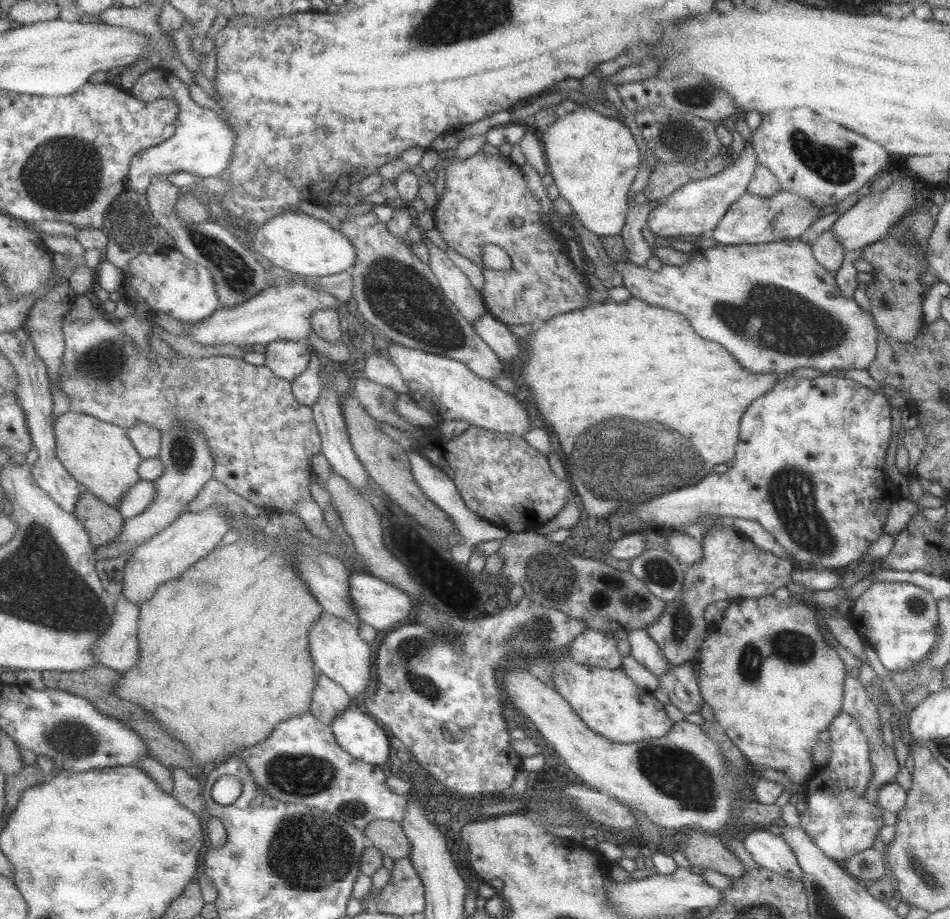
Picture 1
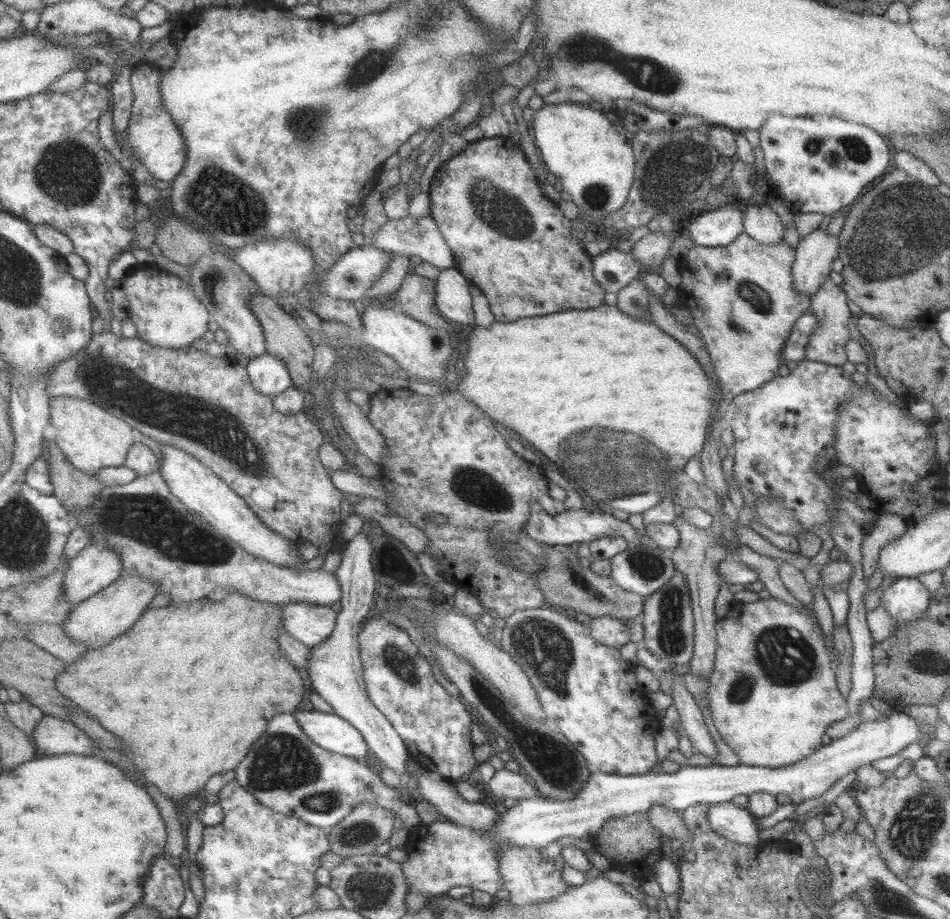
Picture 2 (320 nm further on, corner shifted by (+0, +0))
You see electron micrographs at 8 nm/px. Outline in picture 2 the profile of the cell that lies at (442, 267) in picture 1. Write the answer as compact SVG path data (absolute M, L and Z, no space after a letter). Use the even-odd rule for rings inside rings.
M410 215L405 219L389 219L375 233L372 240L367 244L375 245L387 252L393 254L402 254L403 256L419 256L424 262L434 264L437 268L450 269L456 266L456 255L449 246L448 240L440 230L440 226L432 216L417 219Z

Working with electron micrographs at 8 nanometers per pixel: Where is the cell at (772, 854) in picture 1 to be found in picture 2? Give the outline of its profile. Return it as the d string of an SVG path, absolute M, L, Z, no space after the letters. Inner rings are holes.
M731 801L718 802L712 805L709 804L705 813L709 828L719 836L733 843L751 845L753 847L759 843L757 840L757 832L759 830L757 830L753 816L746 808L736 807Z

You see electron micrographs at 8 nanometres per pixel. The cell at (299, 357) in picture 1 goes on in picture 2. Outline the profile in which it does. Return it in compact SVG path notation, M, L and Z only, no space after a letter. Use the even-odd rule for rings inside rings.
M268 351L263 356L250 359L247 367L252 383L269 396L280 395L295 385L285 361Z

